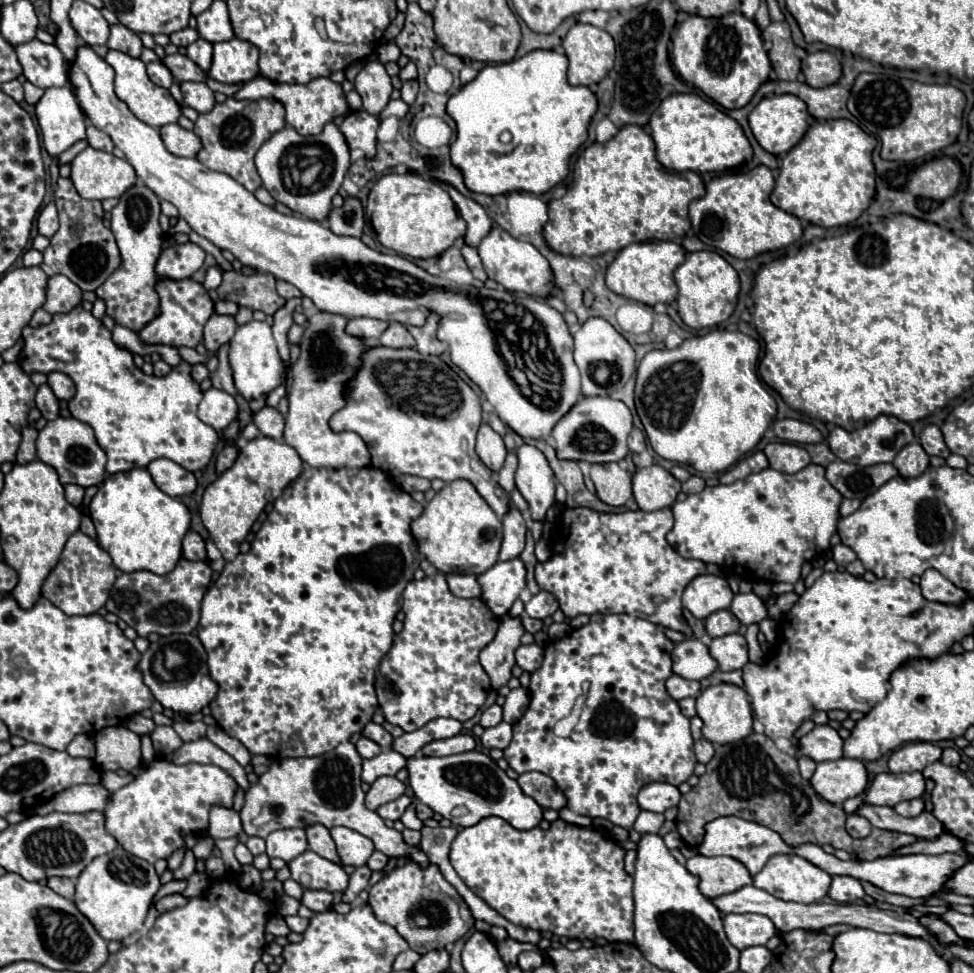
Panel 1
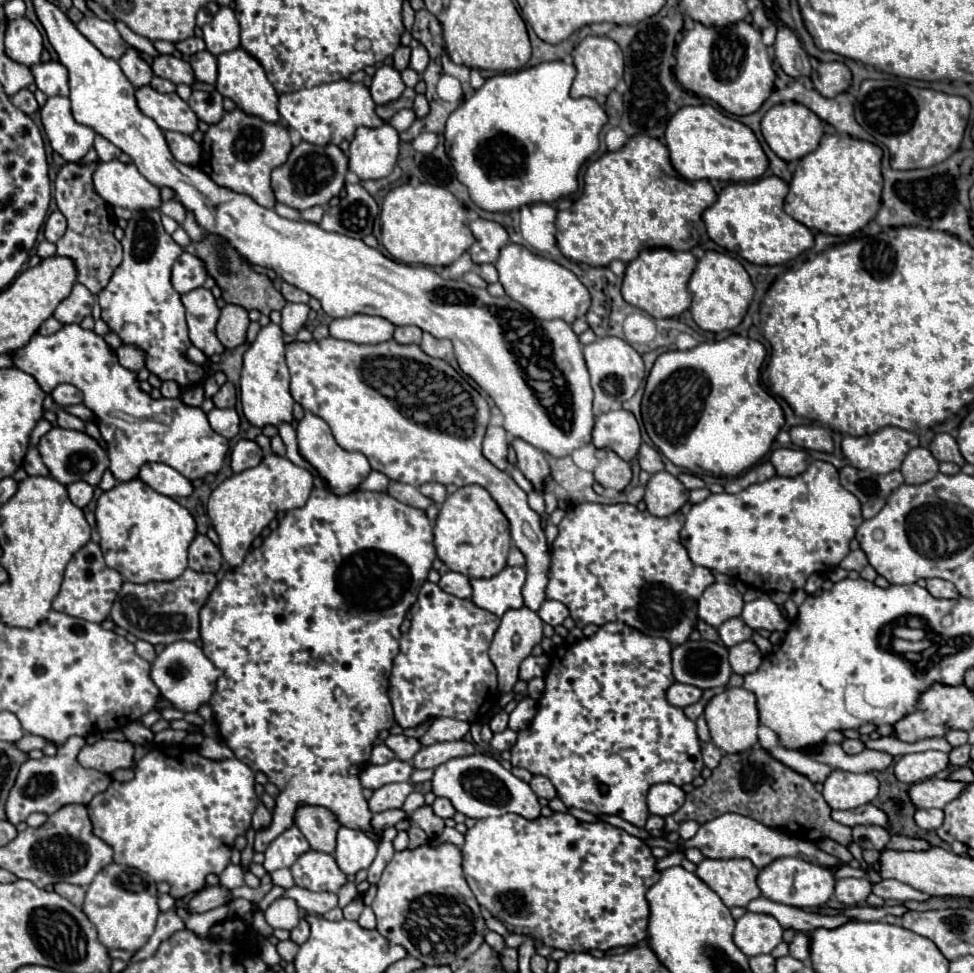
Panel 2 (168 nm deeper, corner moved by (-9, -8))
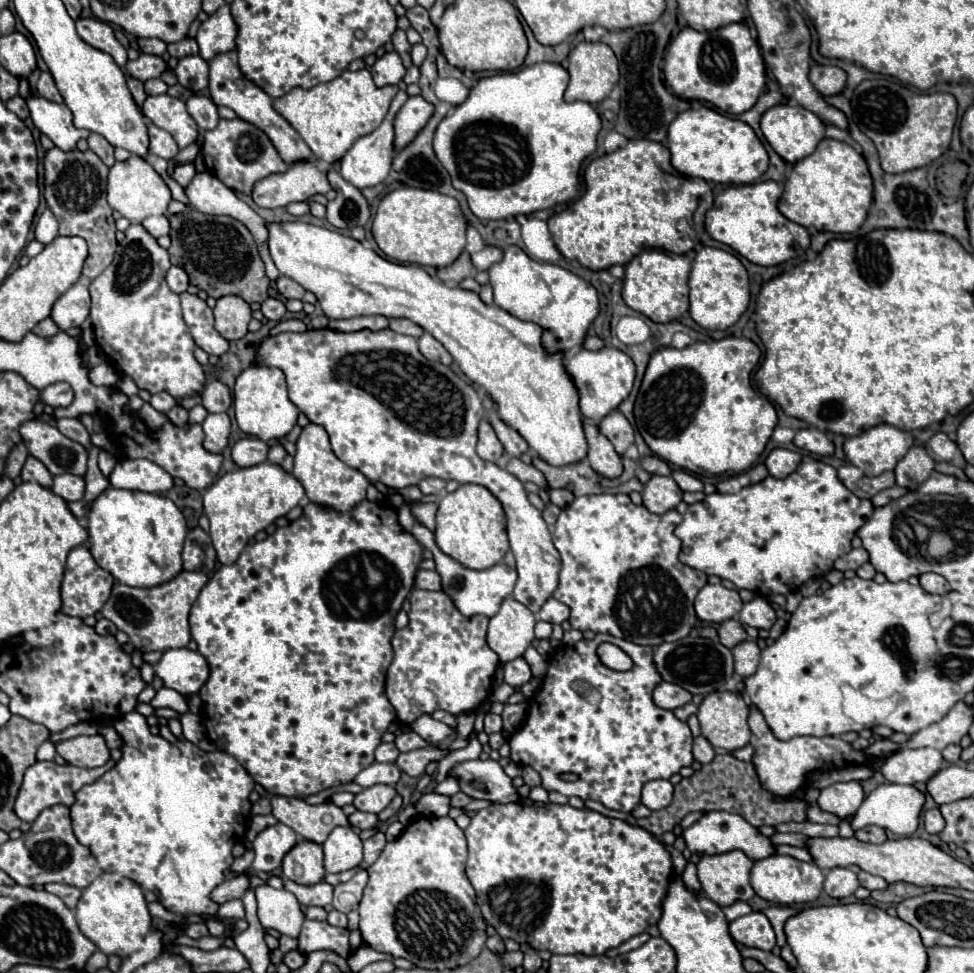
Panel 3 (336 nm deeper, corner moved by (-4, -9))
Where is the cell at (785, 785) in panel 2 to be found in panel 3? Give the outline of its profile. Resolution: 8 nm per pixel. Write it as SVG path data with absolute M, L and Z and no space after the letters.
M718 754L712 764L704 764L700 770L696 770L690 778L682 778L676 786L674 786L674 798L672 804L668 808L662 810L654 810L648 818L636 820L626 812L614 812L608 810L606 806L602 806L600 802L594 800L586 800L584 802L590 810L596 810L604 816L610 818L622 818L630 824L642 826L648 832L652 832L656 838L660 838L664 832L674 830L674 826L688 814L694 810L700 812L712 812L712 810L726 810L726 812L736 812L738 816L744 816L744 820L748 820L752 826L776 826L782 822L806 822L806 802L804 800L796 800L796 802L776 802L774 796L770 792L766 792L760 782L758 776L754 772L754 766L750 762L740 762L738 758L730 756L730 754Z

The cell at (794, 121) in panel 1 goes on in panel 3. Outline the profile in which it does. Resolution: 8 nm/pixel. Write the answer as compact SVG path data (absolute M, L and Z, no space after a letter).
M778 104L774 108L770 108L768 112L764 112L762 120L760 120L760 128L764 132L764 138L768 140L768 144L786 160L786 162L798 162L804 156L810 156L818 142L824 138L824 130L826 124L810 110L798 106L798 104Z

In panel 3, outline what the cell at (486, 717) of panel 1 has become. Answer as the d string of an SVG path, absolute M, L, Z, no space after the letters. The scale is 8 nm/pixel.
M488 712L484 716L484 732L486 734L492 734L492 732L500 732L500 730L502 730L502 718L498 714Z

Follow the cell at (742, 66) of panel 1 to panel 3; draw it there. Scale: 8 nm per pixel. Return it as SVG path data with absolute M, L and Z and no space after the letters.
M728 24L712 32L684 28L666 48L664 82L684 100L706 100L728 114L750 110L766 88L766 70L758 44L744 24Z

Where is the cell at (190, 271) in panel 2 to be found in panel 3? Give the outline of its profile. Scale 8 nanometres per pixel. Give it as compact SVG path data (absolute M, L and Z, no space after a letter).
M172 266L172 268L168 270L166 282L168 282L170 290L176 292L176 294L186 292L186 288L188 288L188 276L186 276L186 272L184 272L180 266Z

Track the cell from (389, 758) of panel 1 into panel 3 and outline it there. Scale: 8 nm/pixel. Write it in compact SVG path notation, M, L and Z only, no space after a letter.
M374 762L368 768L364 768L354 782L358 782L362 788L374 786L374 784L390 784L394 786L400 780L400 770L396 768L396 764L382 764L382 762Z

